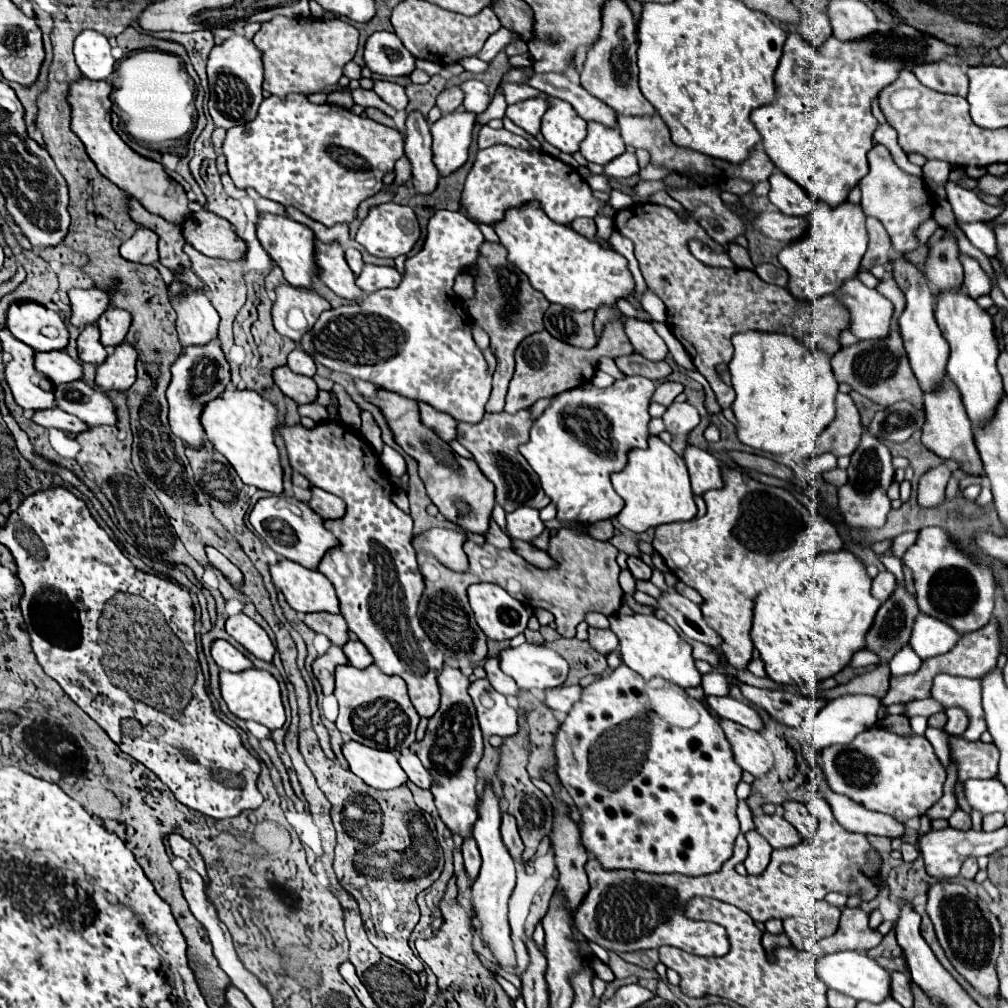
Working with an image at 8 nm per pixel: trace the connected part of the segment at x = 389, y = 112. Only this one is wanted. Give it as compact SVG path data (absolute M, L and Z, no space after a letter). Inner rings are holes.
M358 88L358 90L350 90L350 94L352 94L354 104L358 104L358 106L362 106L362 108L372 106L372 108L382 110L386 116L394 116L394 110L392 110L390 106L386 106L386 104L378 98L378 94L376 94L374 90L364 90L364 88Z

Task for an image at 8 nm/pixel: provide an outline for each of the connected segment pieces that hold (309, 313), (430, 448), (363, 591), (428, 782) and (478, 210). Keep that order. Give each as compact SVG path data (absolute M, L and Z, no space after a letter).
M280 284L276 286L274 292L276 292L276 300L272 306L274 328L278 334L288 336L294 342L298 342L300 336L309 332L318 316L330 308L330 304L318 292L308 288Z
M384 388L378 390L376 398L370 396L364 398L380 408L388 428L392 430L396 444L418 462L418 474L426 486L426 494L432 500L432 504L438 506L440 514L446 516L450 522L462 526L464 530L478 534L486 532L496 500L494 500L494 484L482 476L478 464L474 460L458 456L448 442L440 440L436 432L426 428L420 420L420 410L414 400L408 400L398 392L388 392Z
M328 422L328 424L318 424L314 430L306 430L304 426L298 424L292 428L286 426L280 432L286 440L292 468L300 472L302 476L306 476L312 486L318 486L330 494L336 494L346 502L346 516L340 520L326 522L326 528L340 540L340 548L330 550L320 562L318 570L336 588L340 610L342 610L344 620L348 622L348 628L368 648L368 652L376 660L374 664L384 674L400 676L406 682L410 702L416 708L416 712L422 718L432 718L440 706L436 676L440 674L444 658L442 658L442 652L428 640L416 616L416 608L424 592L424 580L420 576L420 570L416 564L416 552L412 548L412 518L390 502L394 486L380 470L378 456L356 434L354 428L340 422Z
M402 752L398 756L402 770L408 774L408 780L414 782L422 790L430 790L434 786L434 778L428 774L428 770L422 766L418 756L414 752Z
M496 144L496 146L486 148L486 150L478 150L474 166L468 172L468 178L466 178L466 184L464 184L464 192L462 192L462 200L460 200L460 206L466 210L468 220L472 220L476 224L494 226L494 224L504 220L506 210L520 208L520 206L528 204L528 202L534 202L534 200L540 204L540 208L546 212L546 216L552 222L564 224L564 226L568 226L572 220L576 220L580 216L596 218L600 214L600 216L614 218L614 214L616 214L606 202L594 198L592 188L580 178L580 174L574 168L566 166L558 158L542 154L540 150L534 150L534 148L532 150L520 150L520 148L510 148L510 146L502 146L502 144Z

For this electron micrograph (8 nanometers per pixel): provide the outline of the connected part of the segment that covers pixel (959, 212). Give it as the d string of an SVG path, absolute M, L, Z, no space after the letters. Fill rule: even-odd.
M954 182L946 184L946 192L948 192L948 202L954 208L954 214L958 220L994 220L996 216L1002 214L1002 206L980 206L978 196Z

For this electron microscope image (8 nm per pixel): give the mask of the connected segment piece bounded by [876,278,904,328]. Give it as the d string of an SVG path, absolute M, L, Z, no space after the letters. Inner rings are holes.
M886 278L886 280L882 280L882 282L878 284L876 290L878 290L882 296L886 296L886 298L896 306L896 312L894 312L894 318L892 318L892 326L896 328L896 326L898 326L898 316L900 316L902 310L904 310L904 294L902 294L900 288L896 286L894 278Z

